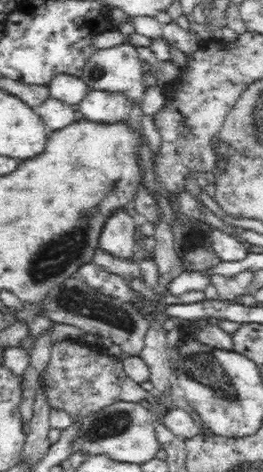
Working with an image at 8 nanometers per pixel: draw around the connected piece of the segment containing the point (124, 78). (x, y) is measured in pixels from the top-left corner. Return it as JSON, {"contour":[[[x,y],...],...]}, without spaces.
{"contour":[[[125,42],[111,48],[99,49],[91,56],[82,72],[81,80],[91,87],[91,90],[115,92],[127,96],[134,104],[141,106],[144,114],[154,115],[164,105],[166,96],[158,85],[147,86],[143,83],[143,61],[137,57],[135,47]]]}

